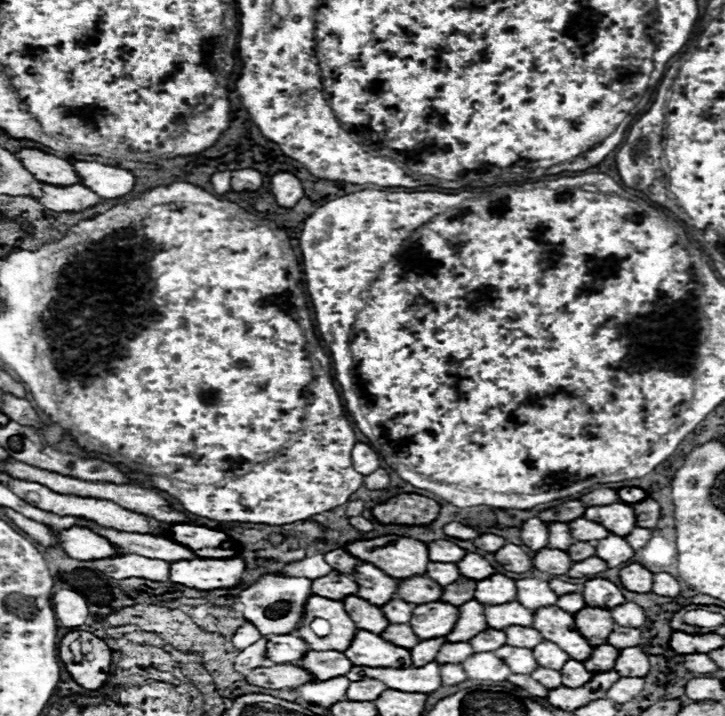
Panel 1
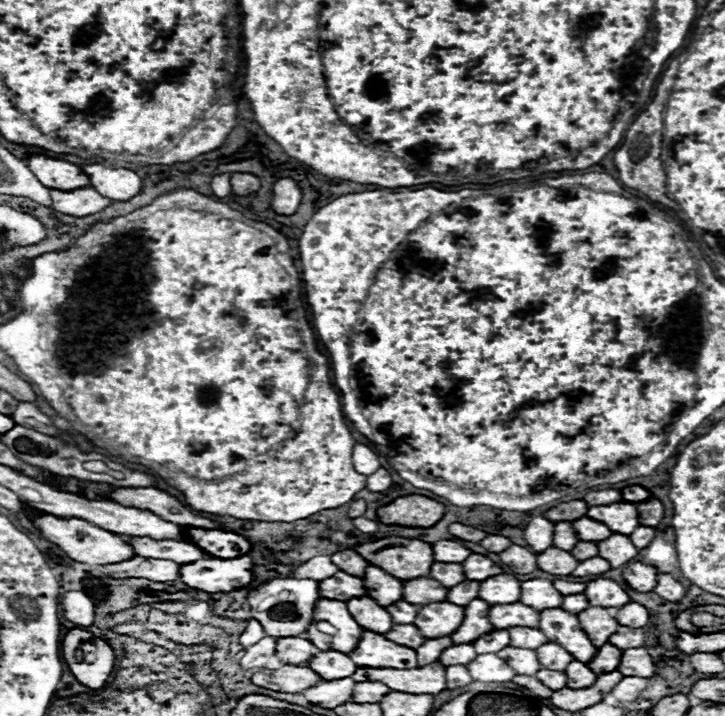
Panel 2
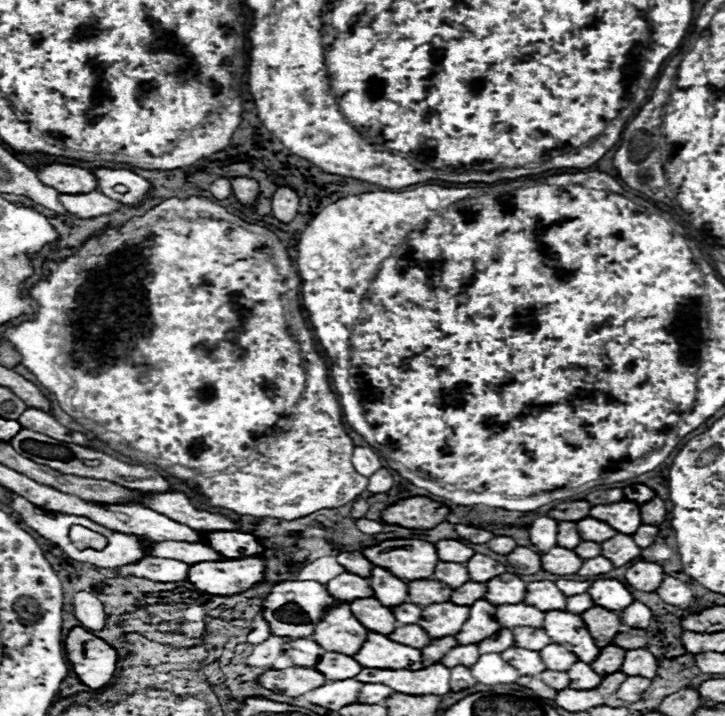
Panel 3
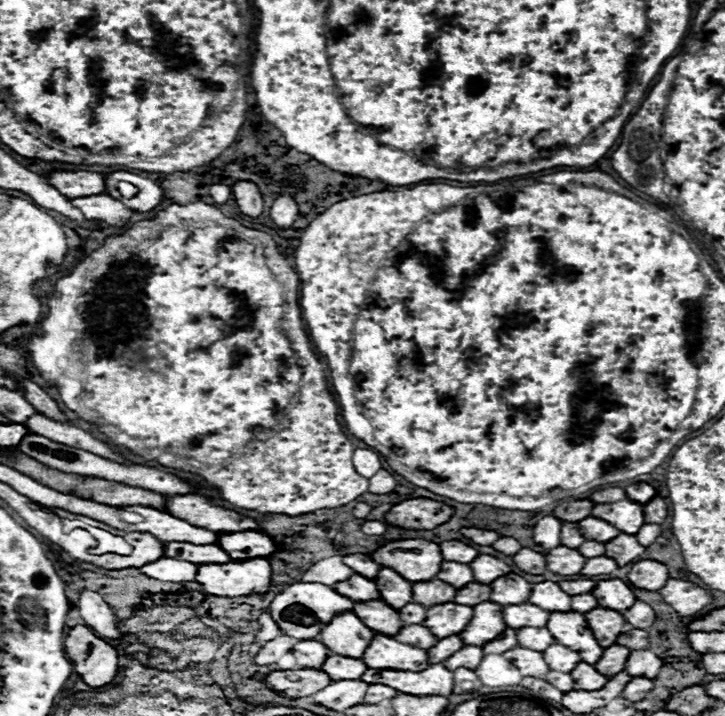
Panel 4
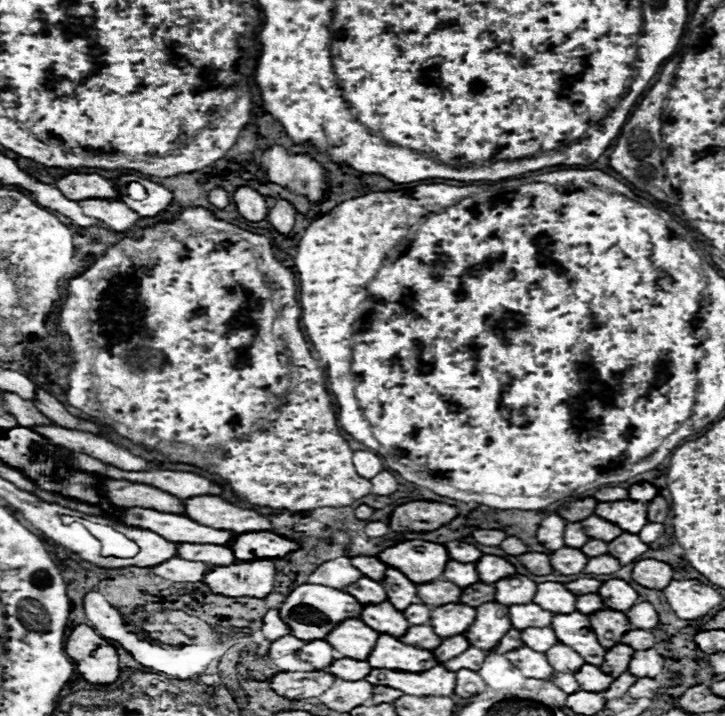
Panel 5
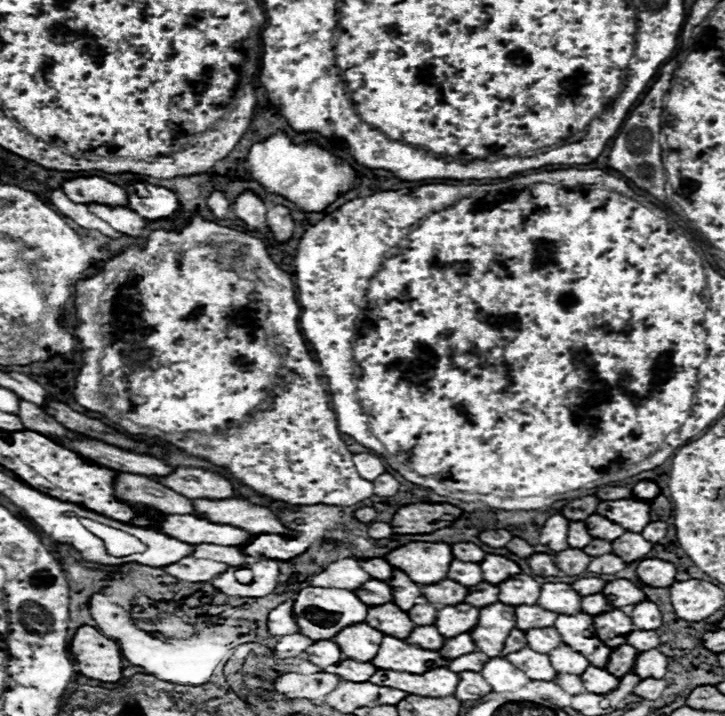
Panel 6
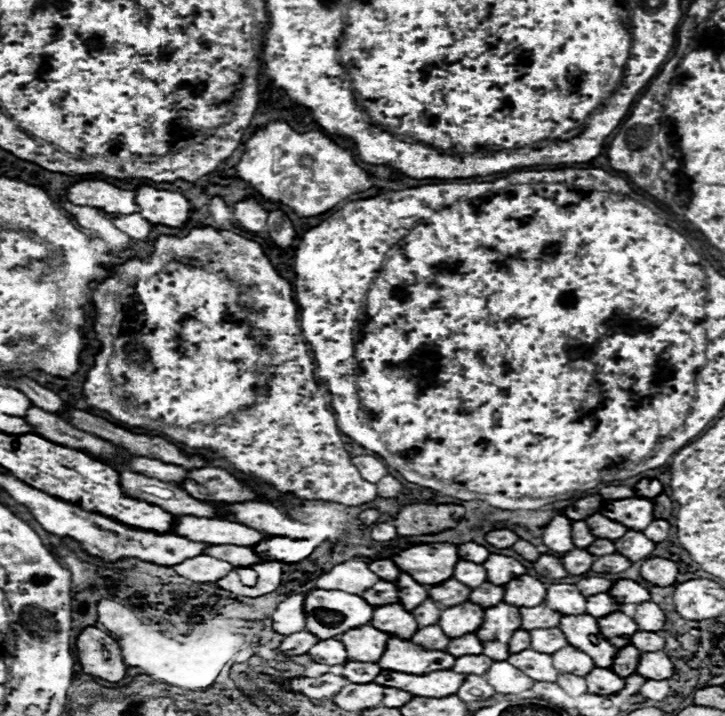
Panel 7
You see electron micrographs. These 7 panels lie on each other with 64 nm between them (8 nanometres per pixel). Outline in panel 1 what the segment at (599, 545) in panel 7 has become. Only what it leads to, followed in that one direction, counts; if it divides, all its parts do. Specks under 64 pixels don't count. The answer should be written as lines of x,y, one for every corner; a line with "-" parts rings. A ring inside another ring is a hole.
574,542
572,548
568,548
568,554
572,556
574,562
580,562
580,560
586,560
590,556
596,556
596,548
590,542

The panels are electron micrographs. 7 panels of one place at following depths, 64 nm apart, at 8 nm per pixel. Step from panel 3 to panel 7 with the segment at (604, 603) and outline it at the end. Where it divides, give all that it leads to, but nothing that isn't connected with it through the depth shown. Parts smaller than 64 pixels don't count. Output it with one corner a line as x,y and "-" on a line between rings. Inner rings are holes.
618,580
612,586
612,592
608,592
608,594
616,596
622,604
628,604
628,602
640,604
640,602
650,600
650,592
644,586
640,586
638,582
634,582
634,580

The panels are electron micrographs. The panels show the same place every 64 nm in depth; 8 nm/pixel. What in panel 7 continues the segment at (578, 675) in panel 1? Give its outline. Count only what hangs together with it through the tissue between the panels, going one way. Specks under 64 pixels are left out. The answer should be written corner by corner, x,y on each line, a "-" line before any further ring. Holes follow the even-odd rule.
594,668
588,676
584,676
588,680
588,692
596,692
600,696
610,696
616,694
624,688
624,678
616,676
610,668

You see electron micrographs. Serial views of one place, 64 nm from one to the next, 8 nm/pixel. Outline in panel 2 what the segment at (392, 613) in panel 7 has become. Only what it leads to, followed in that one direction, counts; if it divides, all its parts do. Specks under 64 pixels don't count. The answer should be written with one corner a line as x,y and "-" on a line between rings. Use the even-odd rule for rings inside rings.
362,596
362,598
352,598
346,602
348,610
352,612
354,620
364,628
364,630
372,630
372,632
388,632
394,624
392,624
392,616
388,614
386,608
380,608
380,604
376,604
372,598

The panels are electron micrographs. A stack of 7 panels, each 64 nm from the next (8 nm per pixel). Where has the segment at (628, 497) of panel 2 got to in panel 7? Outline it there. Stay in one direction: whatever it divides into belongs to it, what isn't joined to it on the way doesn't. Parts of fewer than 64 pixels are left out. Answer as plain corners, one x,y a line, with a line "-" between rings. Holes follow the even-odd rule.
644,478
644,480
640,480
640,482
634,486
634,490
636,490
636,496
640,496
640,498
656,498
658,494
662,494
662,492
660,492
660,490
662,490
662,484
660,484
658,480

